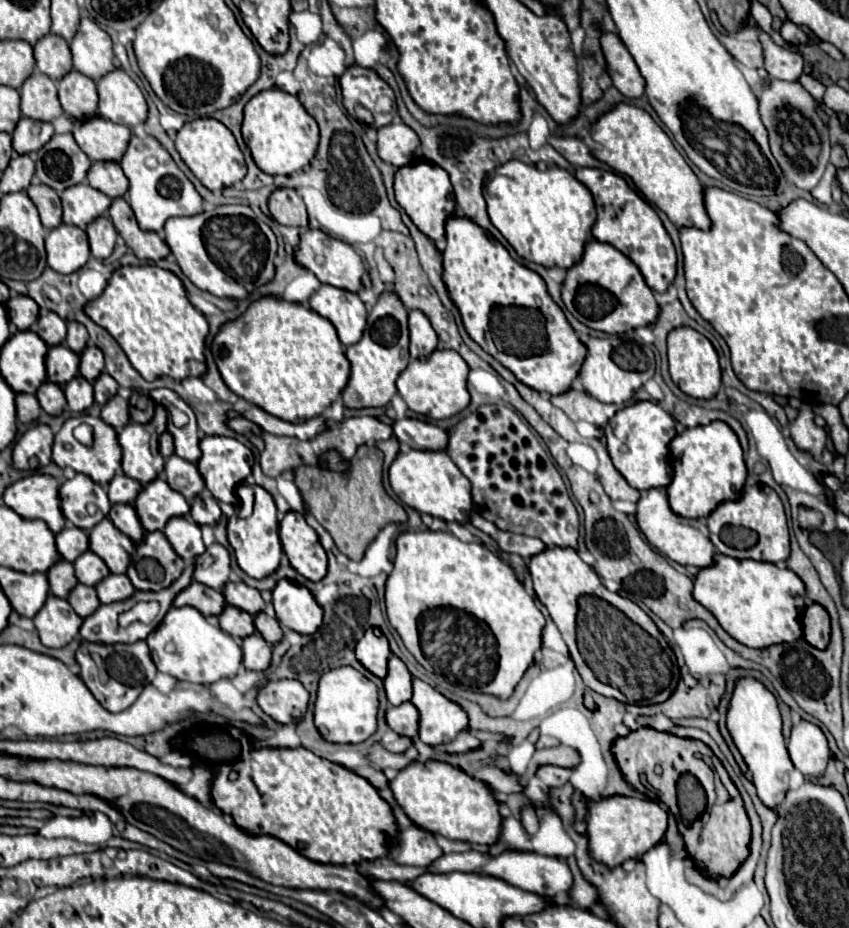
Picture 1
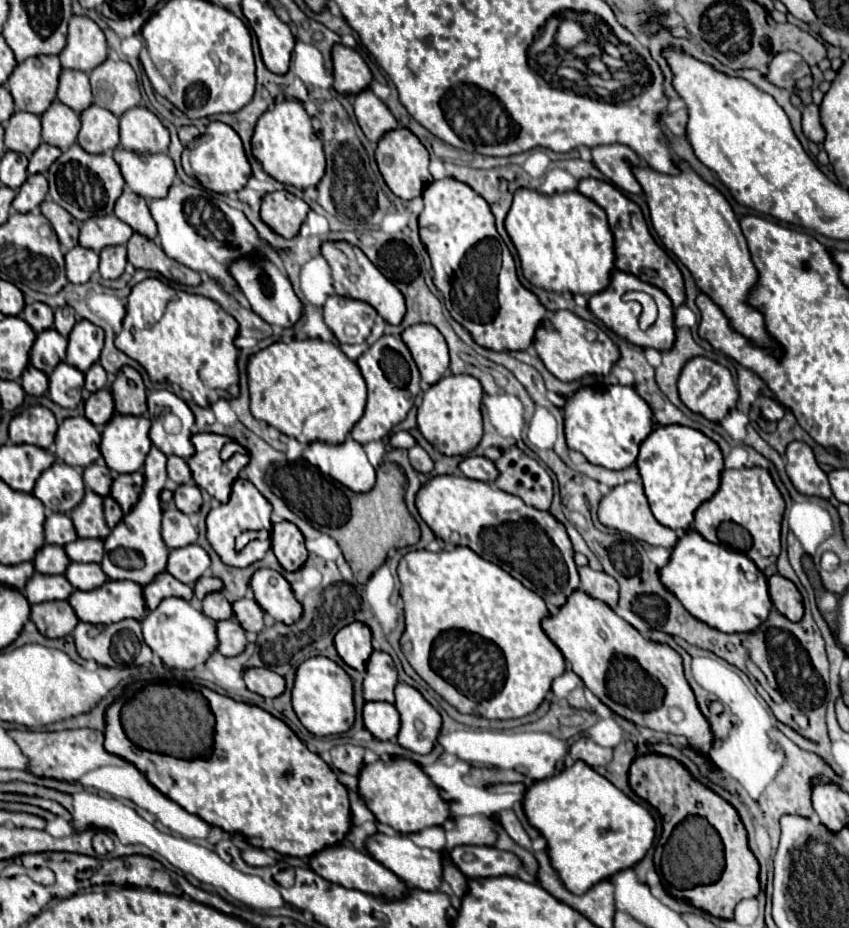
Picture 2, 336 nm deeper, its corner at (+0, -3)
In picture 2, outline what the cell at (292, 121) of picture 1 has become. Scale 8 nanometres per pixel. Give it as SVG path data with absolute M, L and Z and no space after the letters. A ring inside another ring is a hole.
M282 101L262 113L252 135L252 155L272 179L300 189L314 187L326 169L322 141L316 137L312 121L300 101Z

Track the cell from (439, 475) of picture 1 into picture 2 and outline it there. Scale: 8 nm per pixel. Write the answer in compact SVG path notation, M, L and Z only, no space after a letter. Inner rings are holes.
M436 475L418 489L416 509L420 517L424 519L424 523L442 541L448 543L450 533L458 533L460 535L458 545L466 545L474 553L484 557L486 561L496 563L498 567L508 571L512 577L516 577L520 583L524 583L528 589L538 593L552 607L560 607L566 601L568 593L578 589L578 571L574 565L574 551L564 525L558 523L552 513L540 513L538 509L524 505L520 497L496 489L492 483L468 479L462 475Z

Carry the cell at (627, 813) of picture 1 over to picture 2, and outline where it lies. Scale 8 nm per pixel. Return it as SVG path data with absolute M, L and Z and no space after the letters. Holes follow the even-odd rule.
M576 761L560 775L536 781L524 797L524 811L532 827L548 841L548 853L564 887L576 895L614 873L634 867L654 841L654 819L640 803L626 797L606 777Z

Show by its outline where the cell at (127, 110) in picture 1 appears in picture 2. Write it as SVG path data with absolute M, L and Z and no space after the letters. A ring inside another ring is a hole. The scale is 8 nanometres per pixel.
M132 107L120 115L120 143L140 153L166 153L170 135L160 119L146 107Z

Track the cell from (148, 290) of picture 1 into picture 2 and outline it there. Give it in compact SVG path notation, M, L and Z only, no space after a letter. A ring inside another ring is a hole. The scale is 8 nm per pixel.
M148 277L132 287L126 305L126 317L122 321L120 333L114 339L114 345L122 353L138 361L146 369L152 383L162 379L176 383L192 395L196 405L208 407L216 399L232 399L240 391L238 367L236 367L238 349L234 347L236 335L238 335L238 323L216 301L204 295L194 295L182 289L174 289L156 277Z

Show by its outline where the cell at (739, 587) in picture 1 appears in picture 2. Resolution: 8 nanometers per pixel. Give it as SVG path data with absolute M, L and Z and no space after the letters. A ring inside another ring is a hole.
M696 531L678 539L668 565L660 569L660 579L688 613L722 633L752 633L768 619L772 609L768 579L754 561L744 553L706 541Z

